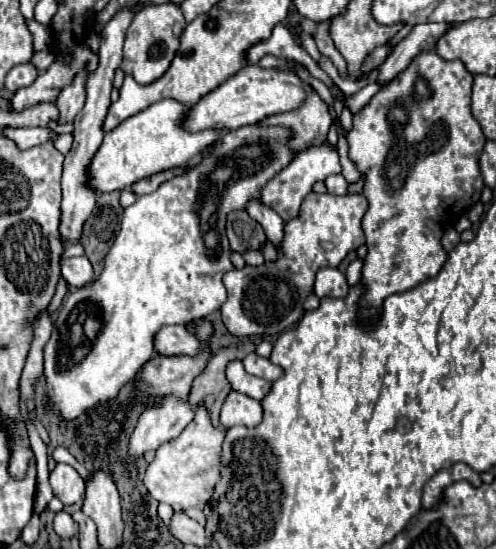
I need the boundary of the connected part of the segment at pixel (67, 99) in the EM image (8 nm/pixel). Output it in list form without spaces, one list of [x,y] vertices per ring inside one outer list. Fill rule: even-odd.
[[[81,70],[75,74],[73,82],[61,90],[55,104],[61,108],[61,120],[59,122],[71,122],[75,114],[85,104],[85,82],[87,82],[87,70]]]

